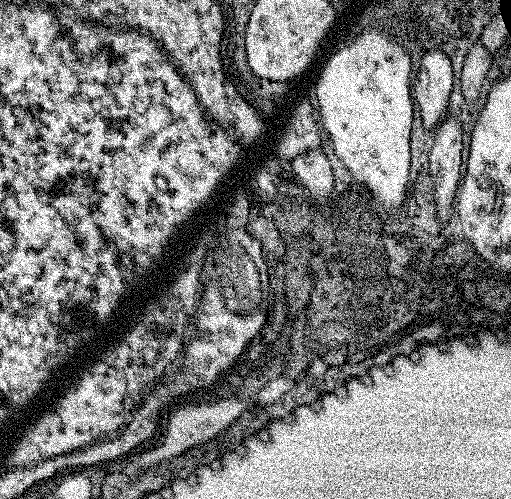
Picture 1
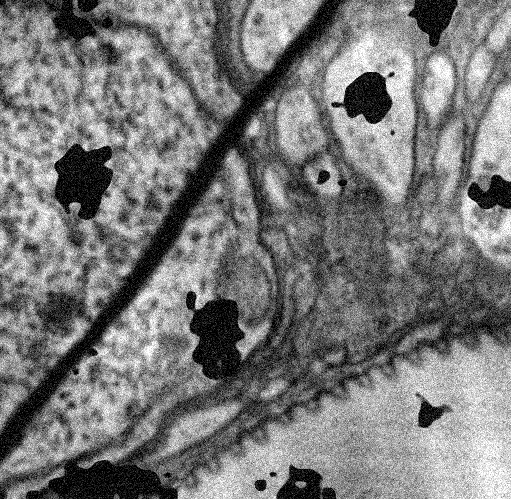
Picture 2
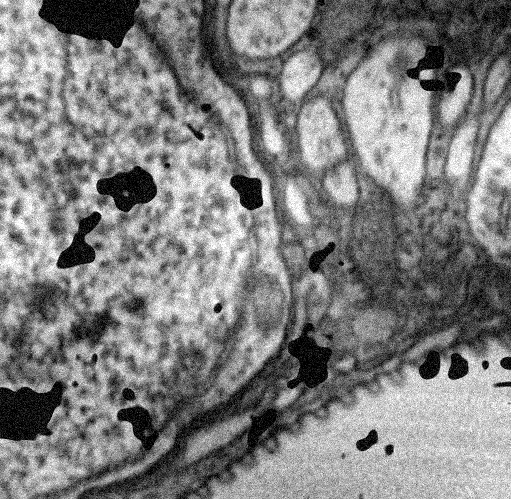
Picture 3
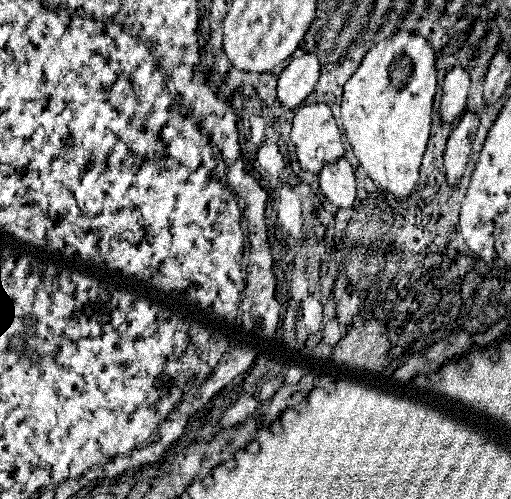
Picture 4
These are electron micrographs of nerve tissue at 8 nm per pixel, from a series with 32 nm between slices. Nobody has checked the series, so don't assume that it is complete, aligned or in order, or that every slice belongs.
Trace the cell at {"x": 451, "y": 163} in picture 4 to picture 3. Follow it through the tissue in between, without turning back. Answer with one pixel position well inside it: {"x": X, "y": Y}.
{"x": 462, "y": 146}

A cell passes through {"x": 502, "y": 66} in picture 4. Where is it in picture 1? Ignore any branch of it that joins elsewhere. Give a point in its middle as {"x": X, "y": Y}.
{"x": 475, "y": 70}

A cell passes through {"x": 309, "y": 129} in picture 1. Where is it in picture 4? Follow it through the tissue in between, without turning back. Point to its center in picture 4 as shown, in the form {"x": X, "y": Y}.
{"x": 315, "y": 131}

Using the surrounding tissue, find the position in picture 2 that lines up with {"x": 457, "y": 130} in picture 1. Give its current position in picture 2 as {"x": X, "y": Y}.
{"x": 460, "y": 133}

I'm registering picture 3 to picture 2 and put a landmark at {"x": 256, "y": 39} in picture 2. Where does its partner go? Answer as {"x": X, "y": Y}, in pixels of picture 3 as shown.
{"x": 240, "y": 27}

